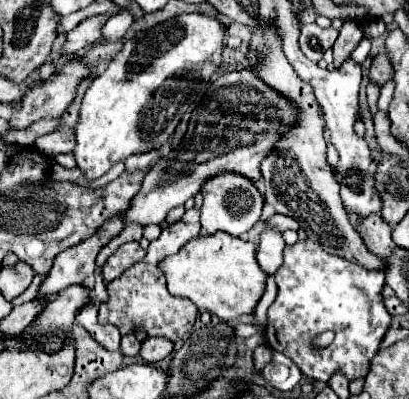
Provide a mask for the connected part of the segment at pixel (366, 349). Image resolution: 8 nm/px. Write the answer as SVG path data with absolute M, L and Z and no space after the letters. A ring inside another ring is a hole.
M304 238L298 240L294 246L284 248L284 262L274 278L278 284L278 296L268 308L266 344L276 352L286 354L302 370L302 374L318 382L328 382L336 370L342 370L350 380L364 376L368 372L372 356L378 352L386 328L390 326L390 314L382 300L382 270L366 270L356 262L328 254L326 250L322 250L322 246L318 246L318 242ZM326 330L332 330L336 334L334 342L326 348L316 348L312 344L314 338Z

